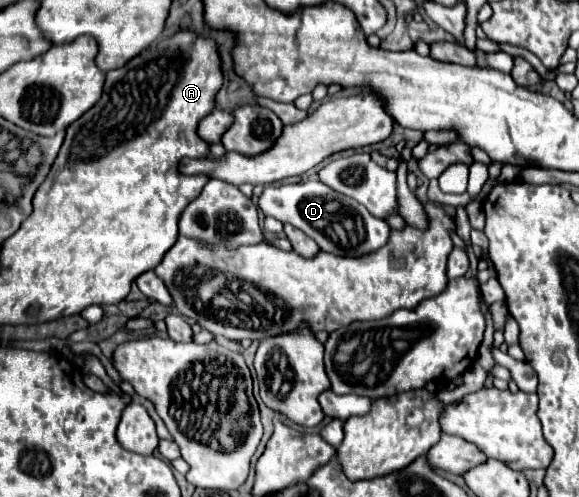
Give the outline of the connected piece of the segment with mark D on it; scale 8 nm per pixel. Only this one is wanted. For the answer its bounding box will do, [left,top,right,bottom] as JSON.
[258,180,392,258]

